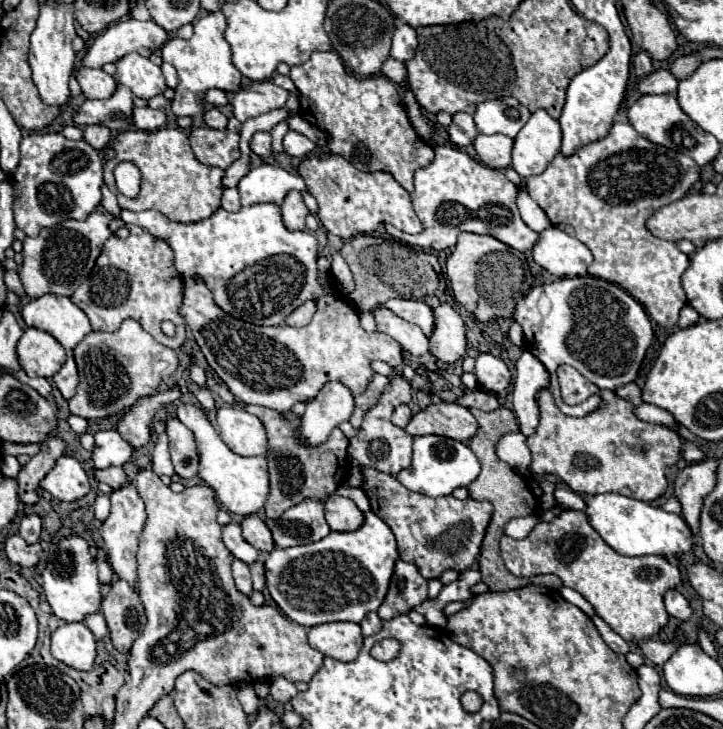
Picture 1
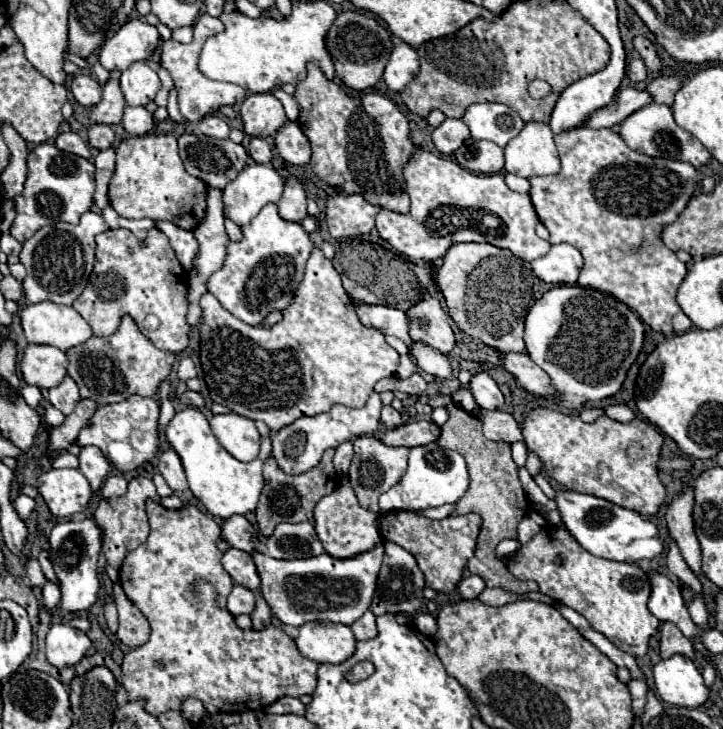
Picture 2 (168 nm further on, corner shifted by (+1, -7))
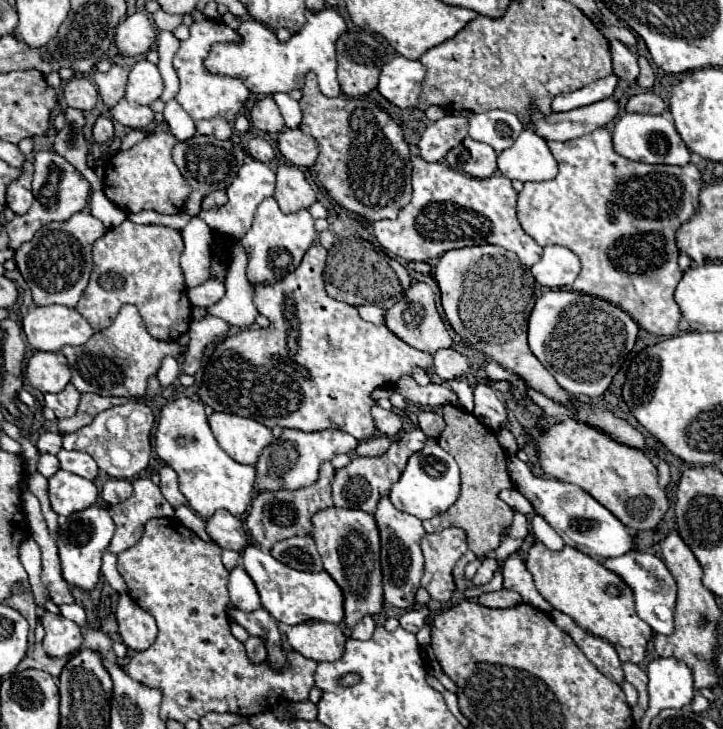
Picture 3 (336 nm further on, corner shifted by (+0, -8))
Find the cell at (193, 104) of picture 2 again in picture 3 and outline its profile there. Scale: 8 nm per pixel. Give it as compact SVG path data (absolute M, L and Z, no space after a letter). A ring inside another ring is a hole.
M204 18L200 22L194 22L190 26L190 38L180 42L180 50L174 56L174 68L176 68L178 78L180 78L180 92L178 92L176 100L178 100L178 104L182 104L182 108L188 112L188 116L192 120L204 120L204 118L220 116L220 118L226 118L228 122L232 122L236 118L238 110L244 106L244 102L250 96L250 92L242 84L242 80L214 76L214 74L204 72L202 62L204 62L210 46L214 42L228 42L228 40L238 40L238 34L230 26Z

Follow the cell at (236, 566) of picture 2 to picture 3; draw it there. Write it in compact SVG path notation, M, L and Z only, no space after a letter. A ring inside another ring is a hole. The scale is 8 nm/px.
M234 566L230 570L228 592L236 608L246 612L260 608L260 596L258 596L258 590L254 588L254 580L250 580L250 574L242 566Z

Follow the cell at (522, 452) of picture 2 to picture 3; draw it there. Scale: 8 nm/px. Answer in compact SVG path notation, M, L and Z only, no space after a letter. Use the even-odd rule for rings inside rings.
M516 454L508 456L508 472L514 488L520 490L534 504L536 512L550 522L550 526L562 536L562 540L568 546L578 548L584 554L600 560L616 558L636 548L636 542L638 542L636 536L630 534L630 530L608 508L604 508L598 500L594 500L588 492L584 492L576 484L538 478Z

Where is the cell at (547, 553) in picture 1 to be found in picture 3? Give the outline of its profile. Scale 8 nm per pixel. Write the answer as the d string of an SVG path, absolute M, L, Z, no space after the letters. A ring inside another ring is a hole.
M534 542L526 554L526 566L534 576L538 592L560 612L568 614L582 630L608 640L622 662L640 664L646 656L646 644L652 638L652 628L636 614L634 592L624 580L602 568L596 558L578 552L578 548L564 546L562 550L550 550L542 542Z

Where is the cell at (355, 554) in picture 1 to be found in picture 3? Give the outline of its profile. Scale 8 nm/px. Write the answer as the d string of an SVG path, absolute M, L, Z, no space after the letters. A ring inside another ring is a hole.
M246 546L242 552L242 566L254 580L260 598L262 598L262 608L266 608L278 622L296 626L306 620L322 620L322 622L332 622L340 624L344 620L344 596L342 588L334 584L334 578L322 570L322 572L300 572L294 570L276 558L272 554L262 552L256 546Z

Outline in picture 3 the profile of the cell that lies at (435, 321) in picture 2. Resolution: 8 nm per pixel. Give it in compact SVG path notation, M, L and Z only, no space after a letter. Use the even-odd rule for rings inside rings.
M414 282L410 286L410 290L406 292L404 300L396 302L390 310L386 310L386 326L398 336L402 338L406 344L434 354L440 348L450 348L452 346L452 338L446 330L446 324L442 322L438 310L436 310L436 302L434 302L434 292L428 284L424 282Z

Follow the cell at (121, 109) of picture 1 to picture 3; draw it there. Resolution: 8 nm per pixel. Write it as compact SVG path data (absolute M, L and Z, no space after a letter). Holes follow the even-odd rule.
M112 64L112 68L106 74L96 72L94 80L98 86L100 98L104 100L104 104L108 108L114 108L114 104L118 104L124 98L124 88L126 88L126 80L128 80L126 68Z

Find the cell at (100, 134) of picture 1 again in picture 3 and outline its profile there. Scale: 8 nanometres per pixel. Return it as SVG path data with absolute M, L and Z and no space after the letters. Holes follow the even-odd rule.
M100 116L100 118L96 120L96 124L94 124L92 136L94 136L94 142L96 142L96 144L106 144L106 142L110 142L110 138L114 136L114 126L112 126L112 122L110 122L108 118Z

